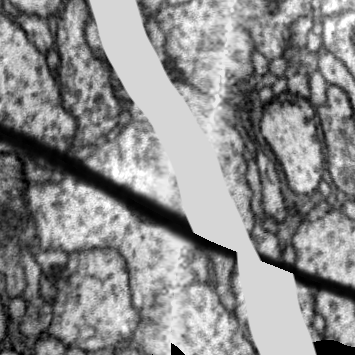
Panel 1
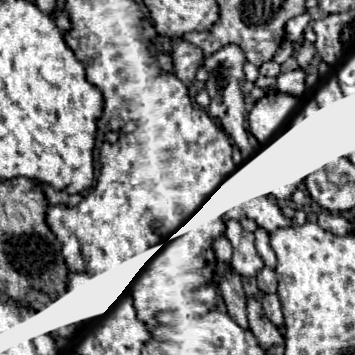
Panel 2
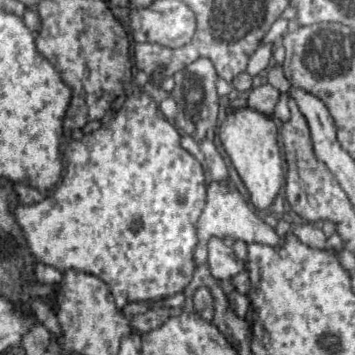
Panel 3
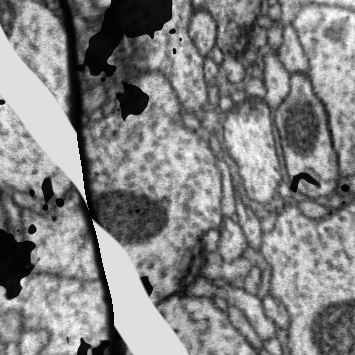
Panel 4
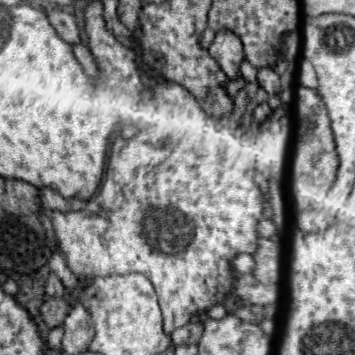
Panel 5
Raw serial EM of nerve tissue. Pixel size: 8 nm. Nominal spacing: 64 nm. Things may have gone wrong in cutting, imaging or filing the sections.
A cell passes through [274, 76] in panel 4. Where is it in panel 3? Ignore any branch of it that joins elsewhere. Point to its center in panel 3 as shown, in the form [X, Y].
[282, 113]

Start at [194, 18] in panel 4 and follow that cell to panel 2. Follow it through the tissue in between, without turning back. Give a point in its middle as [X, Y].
[226, 67]

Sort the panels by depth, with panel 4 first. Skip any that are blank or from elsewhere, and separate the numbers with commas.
4, 5, 1, 2, 3

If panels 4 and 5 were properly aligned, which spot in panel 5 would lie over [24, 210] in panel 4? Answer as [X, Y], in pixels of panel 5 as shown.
[52, 210]

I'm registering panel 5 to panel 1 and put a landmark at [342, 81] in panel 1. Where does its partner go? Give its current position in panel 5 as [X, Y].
[308, 85]

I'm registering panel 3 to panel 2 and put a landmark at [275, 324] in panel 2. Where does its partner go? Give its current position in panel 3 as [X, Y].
[242, 324]

